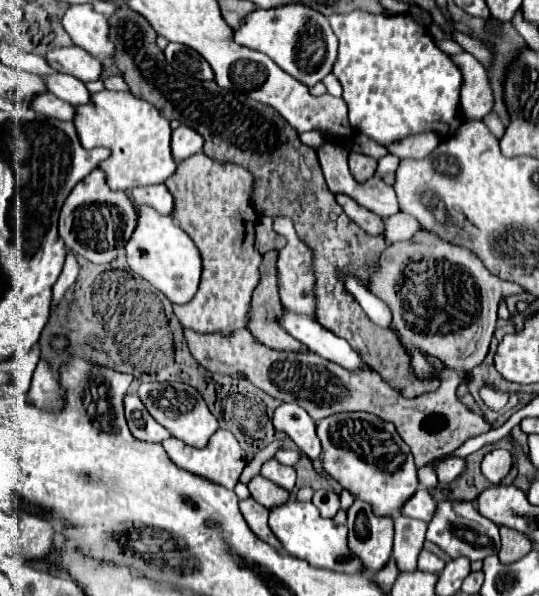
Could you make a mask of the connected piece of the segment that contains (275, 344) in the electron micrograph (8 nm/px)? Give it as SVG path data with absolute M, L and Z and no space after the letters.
M261 279L259 285L253 291L251 299L251 311L249 311L249 331L253 337L271 349L281 349L281 351L295 351L295 349L305 349L297 339L289 337L283 329L277 325L277 317L283 313L283 305L279 301L277 293L277 281L275 285L265 285L267 279Z

